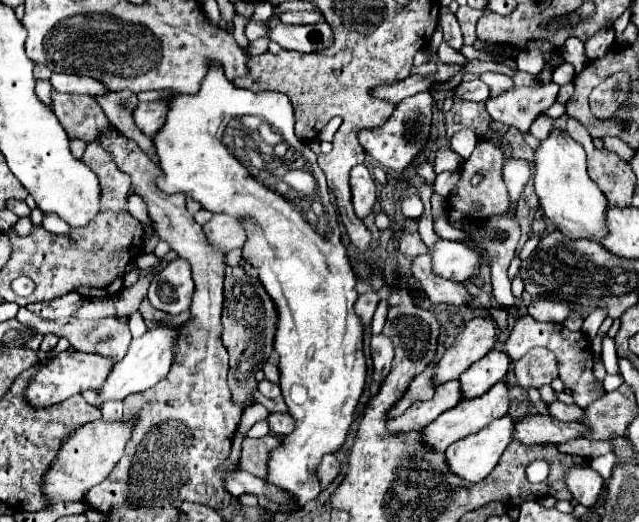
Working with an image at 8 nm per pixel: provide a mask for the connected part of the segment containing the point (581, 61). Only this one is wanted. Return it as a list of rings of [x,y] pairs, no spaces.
[[[569,37],[565,47],[561,49],[561,53],[563,53],[563,59],[575,67],[575,73],[581,73],[585,69],[585,65],[589,63],[589,59],[583,51],[583,43],[577,37]]]

